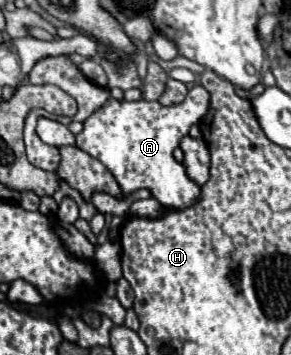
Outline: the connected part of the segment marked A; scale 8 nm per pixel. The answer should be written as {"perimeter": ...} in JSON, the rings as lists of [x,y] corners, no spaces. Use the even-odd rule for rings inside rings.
{"perimeter":[[[201,85],[189,89],[185,101],[171,107],[159,101],[119,101],[109,97],[105,105],[83,121],[83,131],[75,135],[75,145],[111,171],[125,197],[139,189],[151,189],[163,207],[183,209],[199,199],[199,185],[187,179],[183,165],[173,159],[173,149],[179,145],[179,139],[189,133],[189,127],[199,124],[207,107],[209,93]]]}

